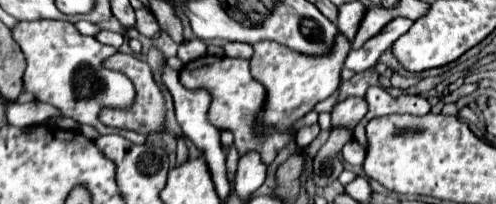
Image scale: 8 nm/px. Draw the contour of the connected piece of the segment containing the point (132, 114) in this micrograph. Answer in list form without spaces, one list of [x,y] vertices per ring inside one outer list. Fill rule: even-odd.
[[[114,54],[110,58],[104,60],[104,68],[110,68],[110,70],[116,70],[116,72],[124,72],[134,88],[136,88],[136,98],[134,98],[134,104],[130,108],[102,108],[102,112],[98,114],[100,122],[106,124],[106,126],[116,126],[116,128],[126,128],[126,130],[134,130],[134,132],[140,132],[144,136],[148,134],[160,134],[166,130],[166,100],[162,96],[162,90],[160,90],[160,84],[154,80],[154,74],[152,74],[152,68],[148,66],[148,62],[132,56],[132,54]]]

